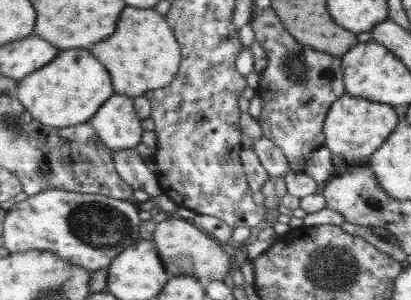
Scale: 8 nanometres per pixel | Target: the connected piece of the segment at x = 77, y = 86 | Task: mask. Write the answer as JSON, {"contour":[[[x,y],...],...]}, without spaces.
{"contour":[[[88,50],[62,52],[60,58],[46,65],[44,70],[37,70],[19,82],[17,90],[19,100],[36,119],[61,129],[90,121],[114,93],[108,70]]]}

